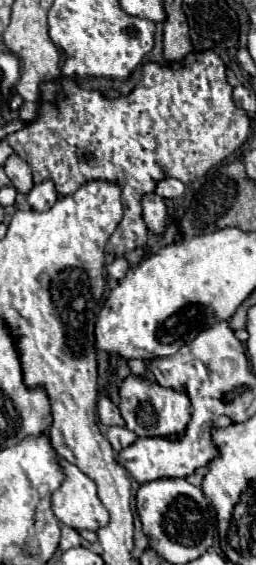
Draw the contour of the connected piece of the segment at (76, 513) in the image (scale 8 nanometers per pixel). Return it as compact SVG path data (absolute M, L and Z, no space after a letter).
M61 460L65 480L51 494L53 514L59 522L75 530L97 530L109 520L107 510L97 498L97 488L91 478L87 478L75 464Z

